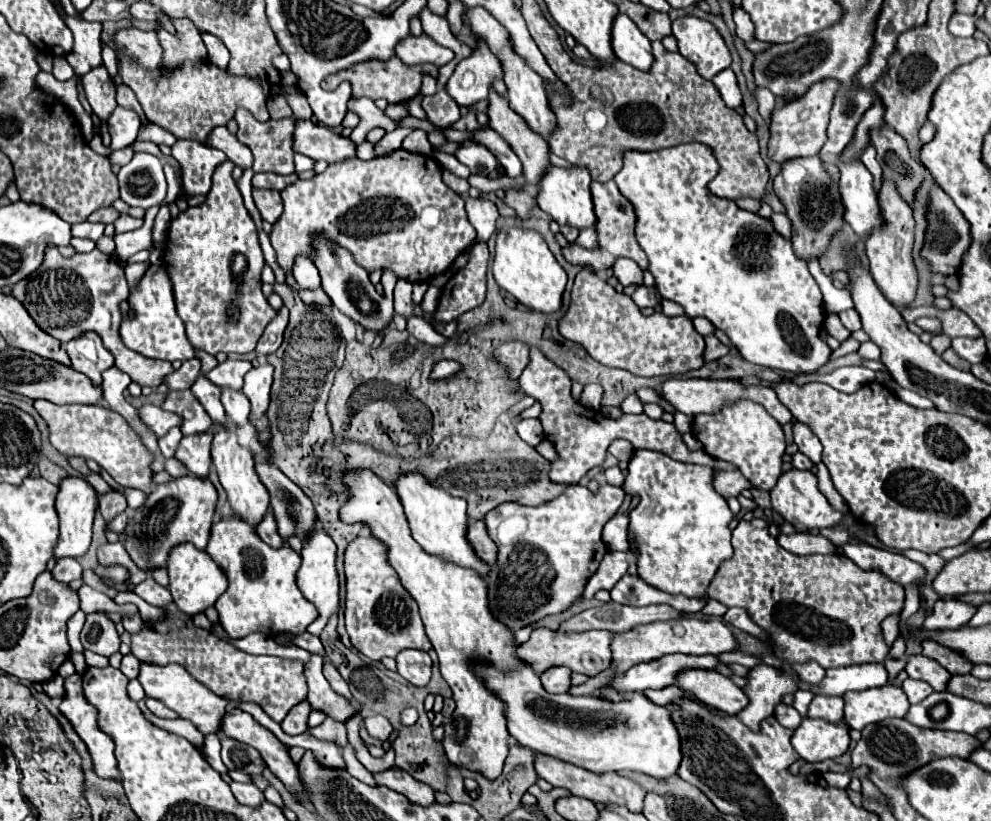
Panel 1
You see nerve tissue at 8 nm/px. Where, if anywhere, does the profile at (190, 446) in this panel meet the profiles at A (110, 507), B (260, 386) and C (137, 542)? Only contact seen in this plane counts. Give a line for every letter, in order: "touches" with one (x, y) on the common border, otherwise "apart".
A: apart
B: apart
C: touches (197, 476)

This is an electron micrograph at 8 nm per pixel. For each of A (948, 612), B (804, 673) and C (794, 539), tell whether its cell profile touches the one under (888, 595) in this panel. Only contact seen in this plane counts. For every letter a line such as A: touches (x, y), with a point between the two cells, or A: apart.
A: apart
B: touches (809, 660)
C: touches (802, 554)

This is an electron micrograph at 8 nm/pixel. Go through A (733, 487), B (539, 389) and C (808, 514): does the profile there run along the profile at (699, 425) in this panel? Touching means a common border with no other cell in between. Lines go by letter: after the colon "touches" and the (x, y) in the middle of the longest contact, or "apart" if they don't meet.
A: touches (745, 478)
B: touches (710, 454)
C: touches (776, 482)

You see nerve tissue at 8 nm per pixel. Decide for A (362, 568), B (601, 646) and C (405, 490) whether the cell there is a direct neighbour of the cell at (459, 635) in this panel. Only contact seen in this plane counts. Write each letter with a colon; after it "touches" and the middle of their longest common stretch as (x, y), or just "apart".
A: touches (403, 586)
B: touches (521, 658)
C: touches (425, 550)

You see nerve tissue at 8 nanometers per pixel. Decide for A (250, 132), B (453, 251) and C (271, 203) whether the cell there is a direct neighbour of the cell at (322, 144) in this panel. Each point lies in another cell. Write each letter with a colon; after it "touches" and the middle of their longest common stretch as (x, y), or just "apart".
A: touches (293, 137)
B: touches (342, 160)
C: apart

